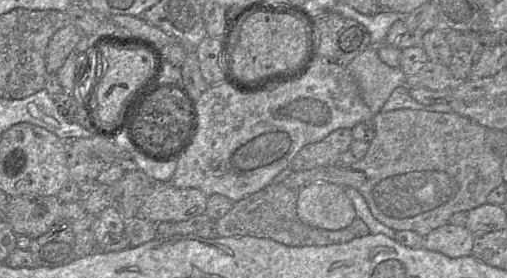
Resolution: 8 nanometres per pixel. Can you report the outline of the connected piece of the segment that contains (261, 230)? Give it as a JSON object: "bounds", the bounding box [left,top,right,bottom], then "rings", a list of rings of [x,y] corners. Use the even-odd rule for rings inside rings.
{"bounds":[216,183,370,246],"rings":[[[282,183],[269,184],[262,190],[236,202],[233,208],[216,221],[218,237],[268,238],[286,246],[326,246],[347,243],[370,234],[368,226],[356,217],[346,228],[330,231],[311,227],[297,215],[297,192]]]}

